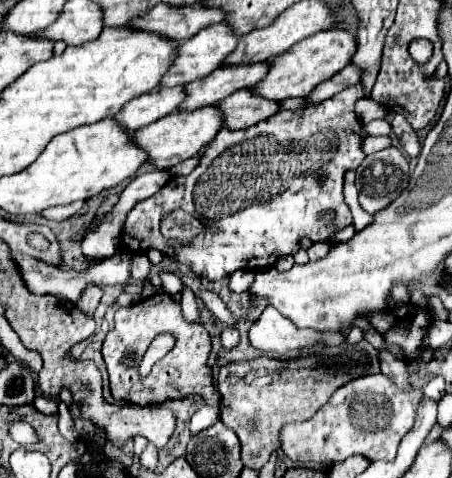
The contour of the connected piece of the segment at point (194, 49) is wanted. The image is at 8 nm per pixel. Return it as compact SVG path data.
M215 23L203 31L199 31L195 37L179 43L177 53L173 57L173 63L169 67L169 71L161 77L159 87L175 87L175 85L187 85L195 79L201 79L205 75L209 75L211 71L215 71L217 67L221 67L223 59L237 47L239 37L233 35L233 31L225 25L225 23Z

